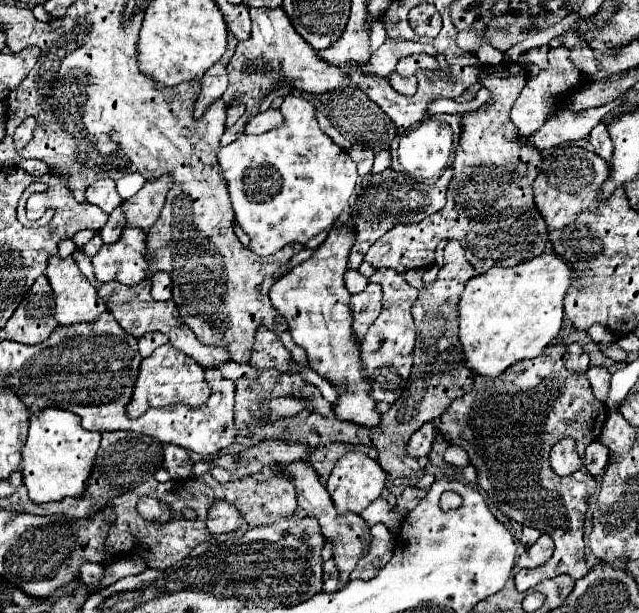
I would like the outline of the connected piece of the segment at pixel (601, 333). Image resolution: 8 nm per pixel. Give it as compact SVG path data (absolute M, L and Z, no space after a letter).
M596 324L596 326L590 326L588 330L588 336L596 342L596 344L610 344L610 342L614 342L614 336L612 336L612 332L608 330L608 328L604 328L604 326L600 326L600 324Z

